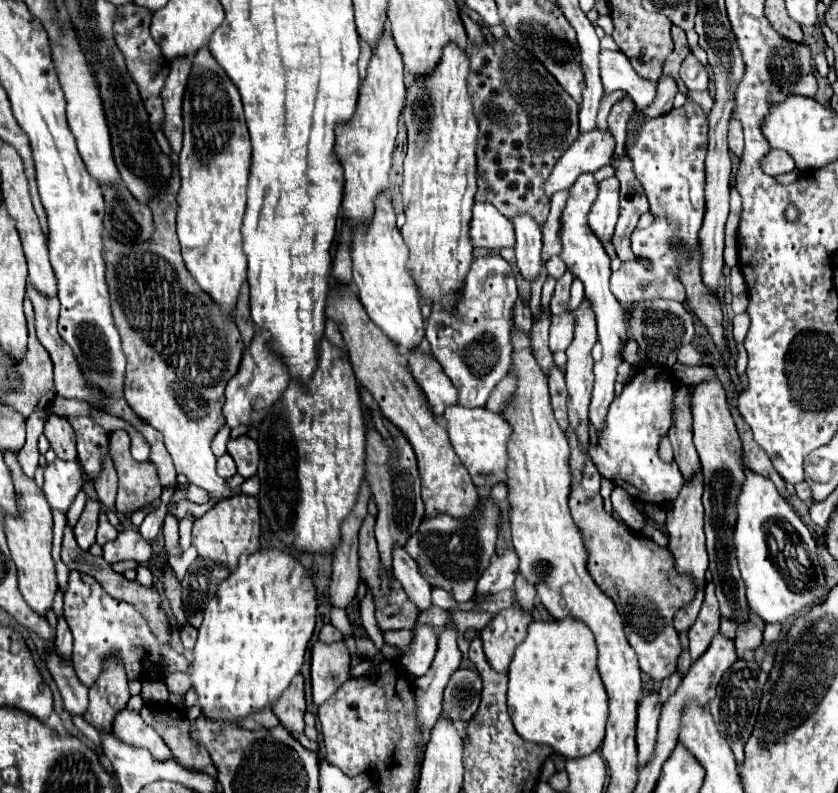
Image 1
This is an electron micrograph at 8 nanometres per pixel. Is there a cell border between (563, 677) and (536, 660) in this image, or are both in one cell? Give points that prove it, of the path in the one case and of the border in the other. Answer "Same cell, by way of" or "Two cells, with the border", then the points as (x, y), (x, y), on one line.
Same cell, by way of (547, 670)

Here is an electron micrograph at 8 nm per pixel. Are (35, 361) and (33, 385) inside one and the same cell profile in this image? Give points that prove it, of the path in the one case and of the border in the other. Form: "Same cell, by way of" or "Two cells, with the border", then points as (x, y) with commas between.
Same cell, by way of (33, 373)

